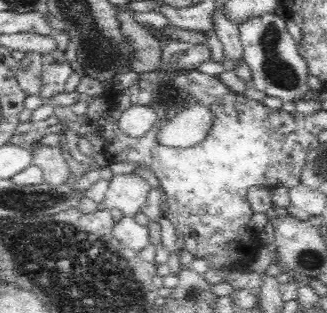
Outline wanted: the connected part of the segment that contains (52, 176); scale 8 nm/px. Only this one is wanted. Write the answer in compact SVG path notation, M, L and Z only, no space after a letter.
M41 145L36 149L32 148L31 152L32 164L42 169L45 182L52 186L64 185L71 171L61 148Z

